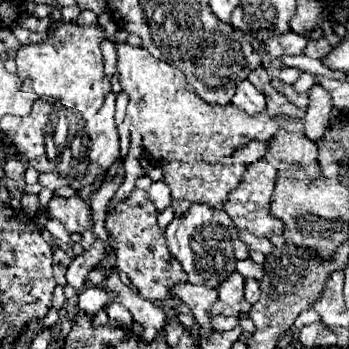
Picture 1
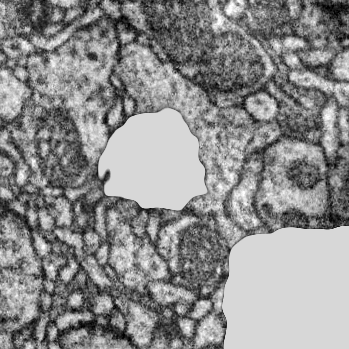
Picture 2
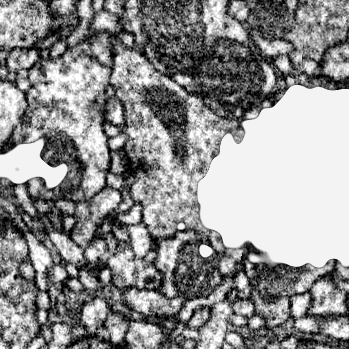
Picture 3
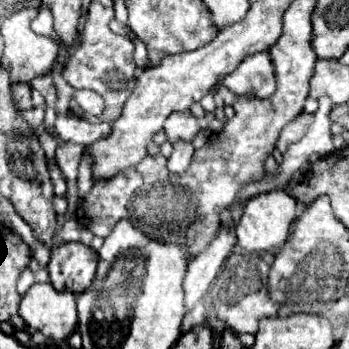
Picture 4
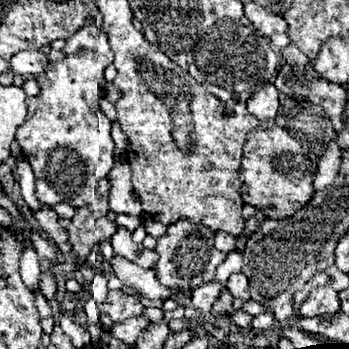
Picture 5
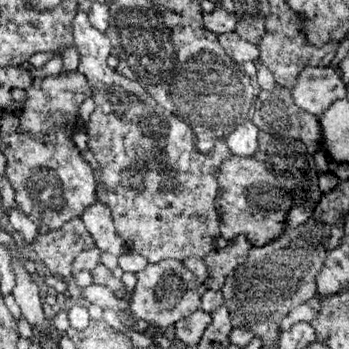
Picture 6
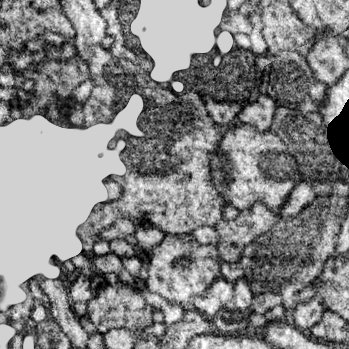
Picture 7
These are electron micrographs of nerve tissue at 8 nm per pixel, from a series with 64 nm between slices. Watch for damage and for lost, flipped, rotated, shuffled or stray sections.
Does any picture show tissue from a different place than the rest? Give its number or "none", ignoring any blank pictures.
4

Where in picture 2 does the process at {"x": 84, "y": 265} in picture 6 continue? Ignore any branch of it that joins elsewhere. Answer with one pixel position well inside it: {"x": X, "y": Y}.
{"x": 93, "y": 241}

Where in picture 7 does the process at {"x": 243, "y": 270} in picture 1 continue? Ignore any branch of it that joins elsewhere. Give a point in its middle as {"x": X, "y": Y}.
{"x": 204, "y": 236}

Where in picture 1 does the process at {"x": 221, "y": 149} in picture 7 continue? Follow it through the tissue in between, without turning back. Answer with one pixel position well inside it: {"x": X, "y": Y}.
{"x": 309, "y": 198}

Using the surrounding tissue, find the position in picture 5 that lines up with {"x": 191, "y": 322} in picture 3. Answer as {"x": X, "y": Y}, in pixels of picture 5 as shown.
{"x": 193, "y": 303}

